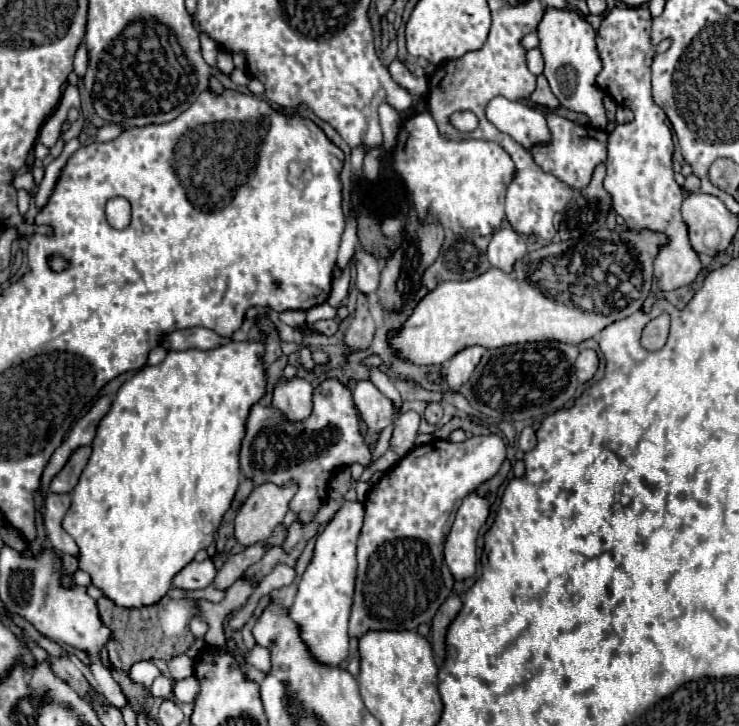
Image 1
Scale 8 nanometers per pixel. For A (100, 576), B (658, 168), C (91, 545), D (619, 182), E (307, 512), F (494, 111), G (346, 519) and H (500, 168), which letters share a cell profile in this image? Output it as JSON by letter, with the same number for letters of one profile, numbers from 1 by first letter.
{"A":1,"B":2,"C":1,"D":2,"E":3,"F":4,"G":5,"H":6}

